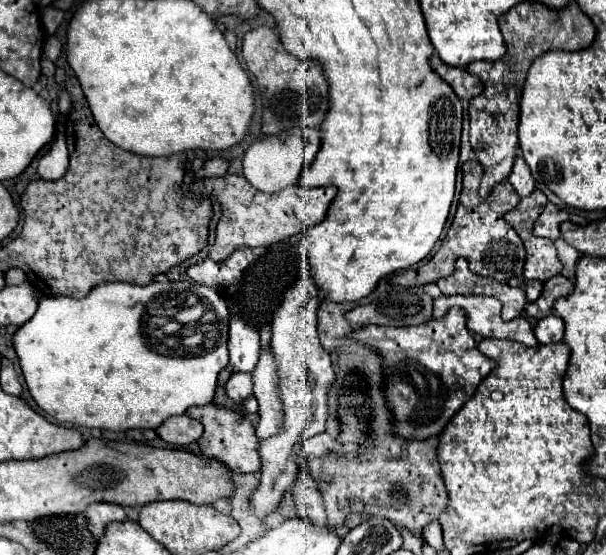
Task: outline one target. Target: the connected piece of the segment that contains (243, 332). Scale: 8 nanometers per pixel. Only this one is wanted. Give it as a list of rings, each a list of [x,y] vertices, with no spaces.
[[[240,317],[230,319],[230,365],[234,373],[252,373],[260,357],[260,335]]]

